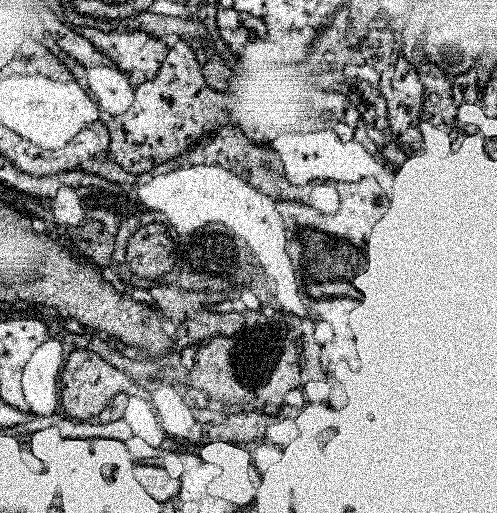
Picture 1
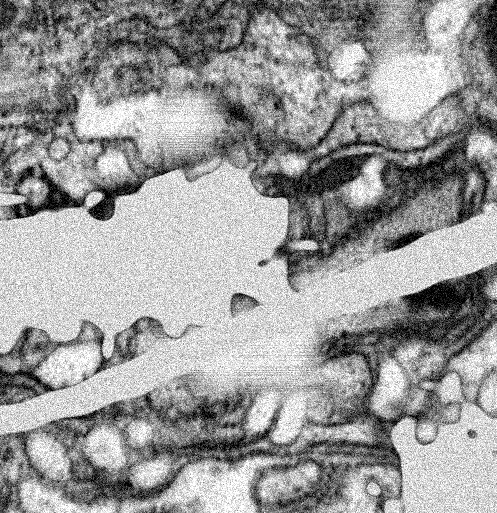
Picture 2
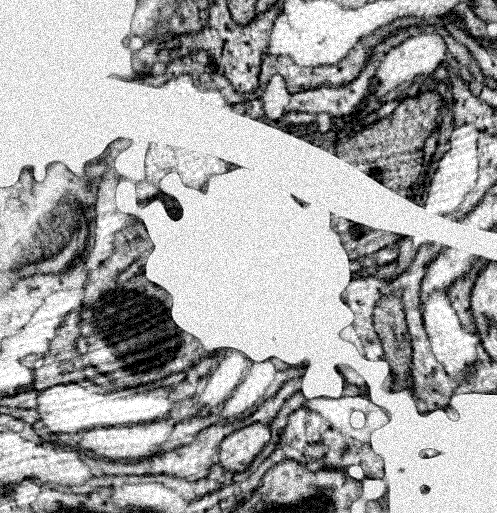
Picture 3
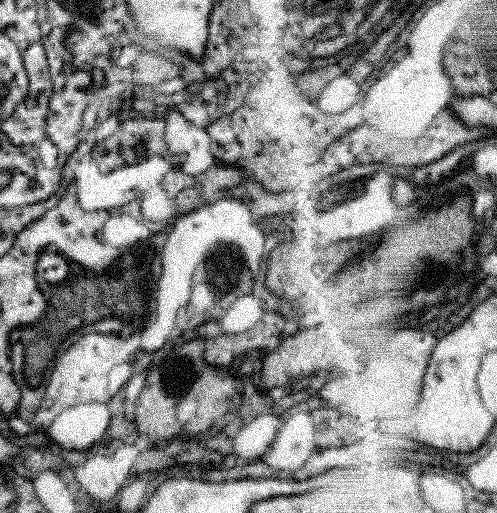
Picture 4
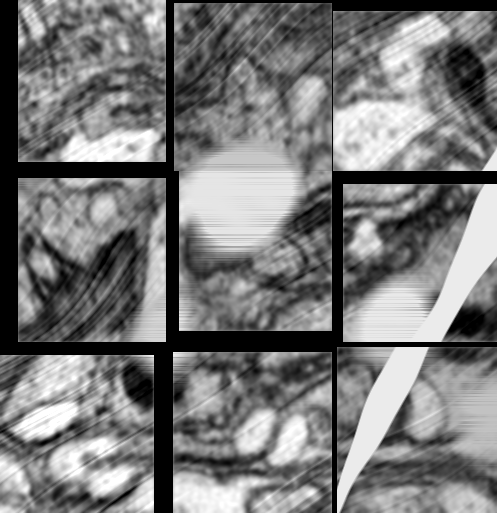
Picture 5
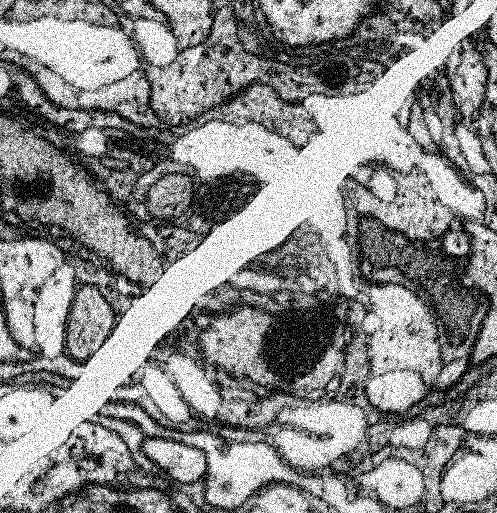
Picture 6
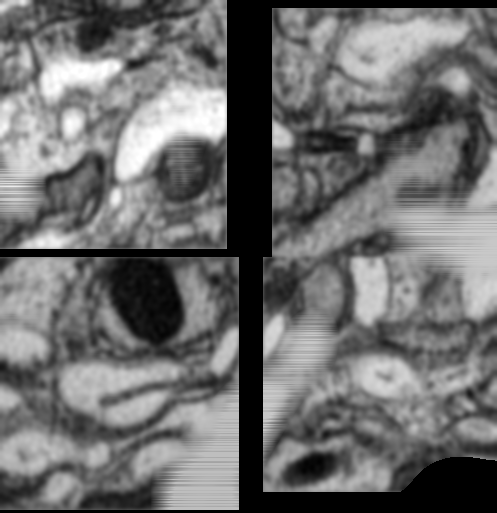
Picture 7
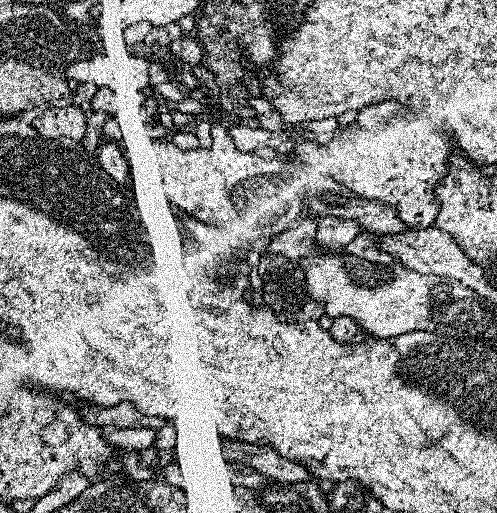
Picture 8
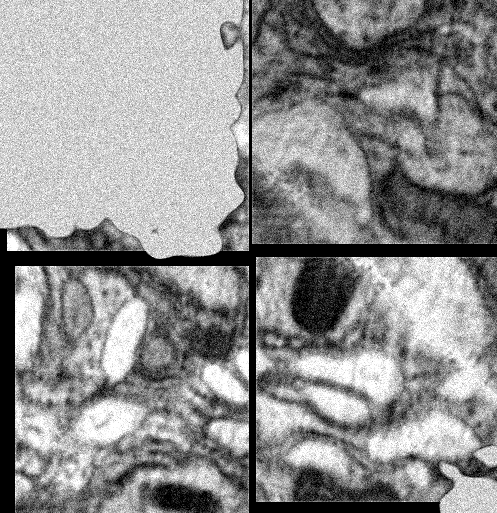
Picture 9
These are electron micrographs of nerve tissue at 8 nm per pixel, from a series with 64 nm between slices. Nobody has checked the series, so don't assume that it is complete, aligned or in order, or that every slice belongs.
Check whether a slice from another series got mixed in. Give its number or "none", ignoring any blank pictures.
8

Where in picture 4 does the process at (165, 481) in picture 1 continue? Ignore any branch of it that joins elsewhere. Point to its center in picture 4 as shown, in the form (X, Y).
(307, 512)

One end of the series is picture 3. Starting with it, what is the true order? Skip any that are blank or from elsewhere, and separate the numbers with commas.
3, 9, 7, 6, 1, 5, 2, 4

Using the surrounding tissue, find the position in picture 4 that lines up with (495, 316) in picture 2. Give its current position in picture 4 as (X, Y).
(488, 290)

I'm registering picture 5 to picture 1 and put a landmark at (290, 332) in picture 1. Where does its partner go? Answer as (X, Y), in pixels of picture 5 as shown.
(119, 361)

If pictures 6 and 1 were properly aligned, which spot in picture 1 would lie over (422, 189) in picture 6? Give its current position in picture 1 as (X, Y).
(368, 191)

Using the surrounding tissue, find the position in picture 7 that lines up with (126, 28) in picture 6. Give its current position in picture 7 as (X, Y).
(353, 28)

